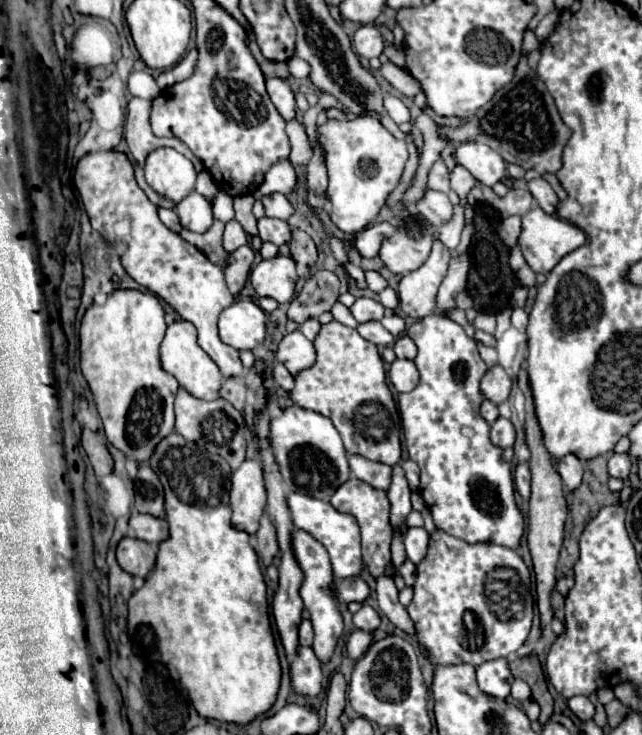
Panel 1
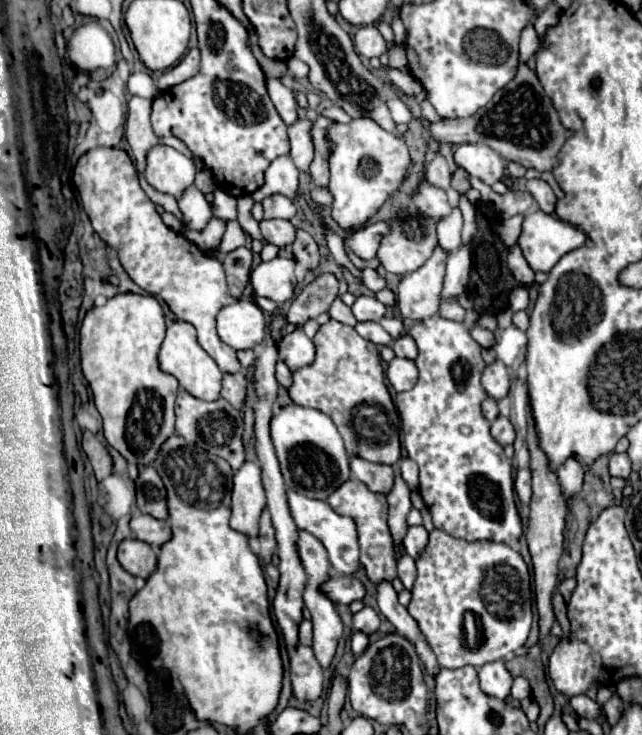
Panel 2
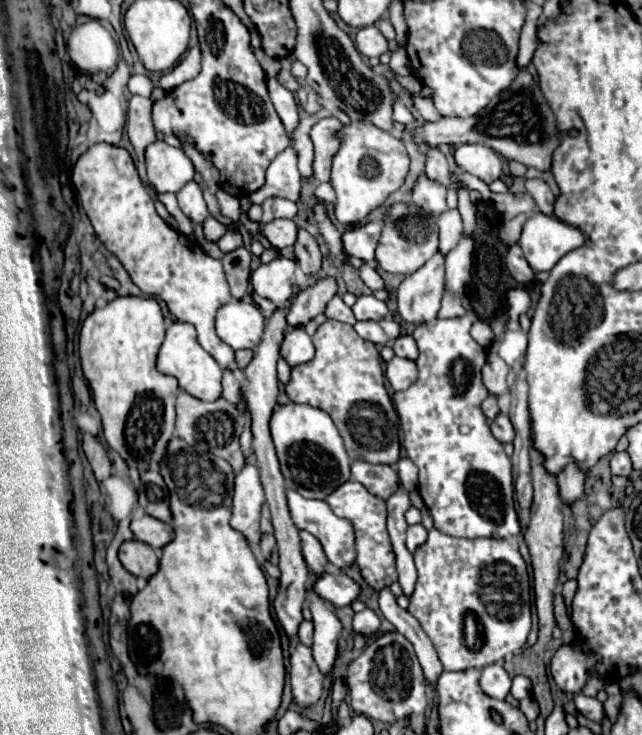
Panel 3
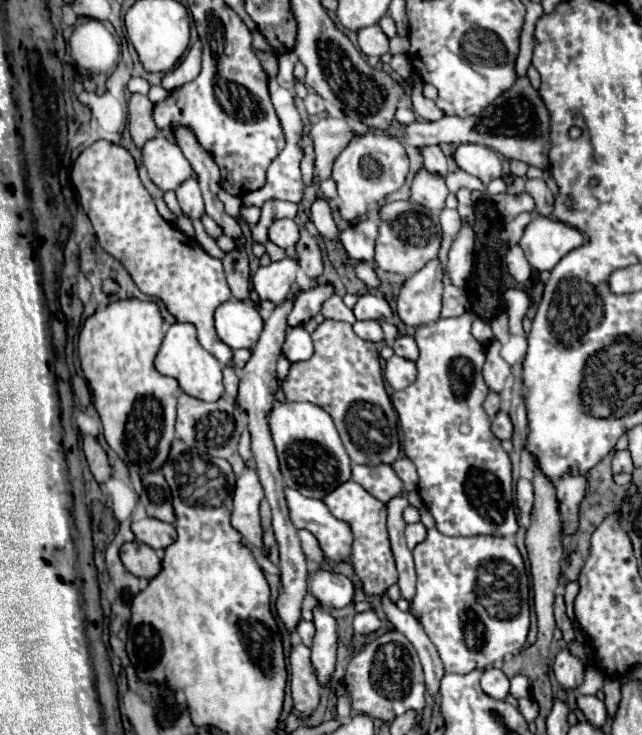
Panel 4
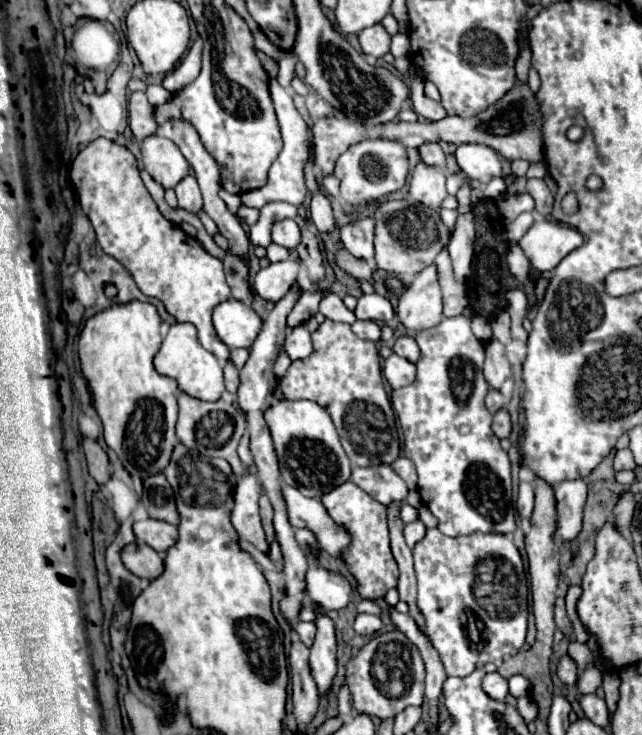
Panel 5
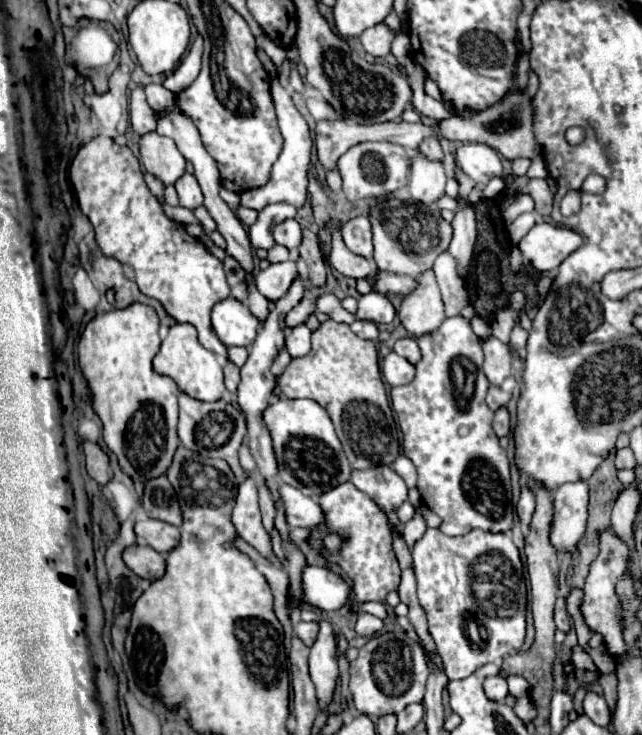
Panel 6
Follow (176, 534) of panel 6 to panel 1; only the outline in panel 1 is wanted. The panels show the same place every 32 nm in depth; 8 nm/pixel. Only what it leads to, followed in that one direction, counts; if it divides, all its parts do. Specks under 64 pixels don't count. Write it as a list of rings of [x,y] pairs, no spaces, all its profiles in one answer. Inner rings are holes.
[[[136,512],[130,516],[130,526],[132,526],[136,538],[150,542],[150,544],[158,544],[164,538],[168,538],[168,522],[164,518]]]

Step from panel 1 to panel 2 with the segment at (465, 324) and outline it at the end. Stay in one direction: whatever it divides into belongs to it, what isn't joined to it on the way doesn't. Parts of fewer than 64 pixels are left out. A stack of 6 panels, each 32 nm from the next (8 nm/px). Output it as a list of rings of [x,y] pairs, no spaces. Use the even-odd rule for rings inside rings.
[[[456,298],[444,302],[444,306],[440,308],[438,314],[444,316],[444,318],[450,318],[450,320],[456,320],[456,322],[462,322],[464,320],[464,308],[456,302]]]

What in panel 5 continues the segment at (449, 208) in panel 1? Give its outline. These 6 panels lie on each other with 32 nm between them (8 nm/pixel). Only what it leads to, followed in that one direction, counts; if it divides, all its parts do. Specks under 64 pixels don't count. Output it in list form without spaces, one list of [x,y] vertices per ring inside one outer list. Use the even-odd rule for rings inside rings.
[[[420,162],[412,172],[412,198],[428,208],[440,208],[442,200],[448,196],[446,192],[446,174],[438,168],[430,168]]]

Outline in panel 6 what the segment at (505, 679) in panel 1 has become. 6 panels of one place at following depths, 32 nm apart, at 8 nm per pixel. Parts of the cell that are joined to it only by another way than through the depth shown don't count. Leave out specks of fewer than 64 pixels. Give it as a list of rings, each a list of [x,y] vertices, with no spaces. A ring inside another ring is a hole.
[[[488,676],[484,680],[484,692],[490,700],[496,700],[496,702],[504,702],[504,698],[508,696],[508,684],[502,676]]]

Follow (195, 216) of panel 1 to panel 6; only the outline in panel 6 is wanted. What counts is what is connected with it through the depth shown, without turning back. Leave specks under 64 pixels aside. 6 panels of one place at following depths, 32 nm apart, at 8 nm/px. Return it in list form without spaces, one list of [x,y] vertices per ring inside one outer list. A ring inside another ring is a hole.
[[[184,174],[176,184],[174,184],[178,198],[180,198],[180,206],[194,210],[198,206],[202,206],[202,190],[198,186],[198,180],[194,174]]]

